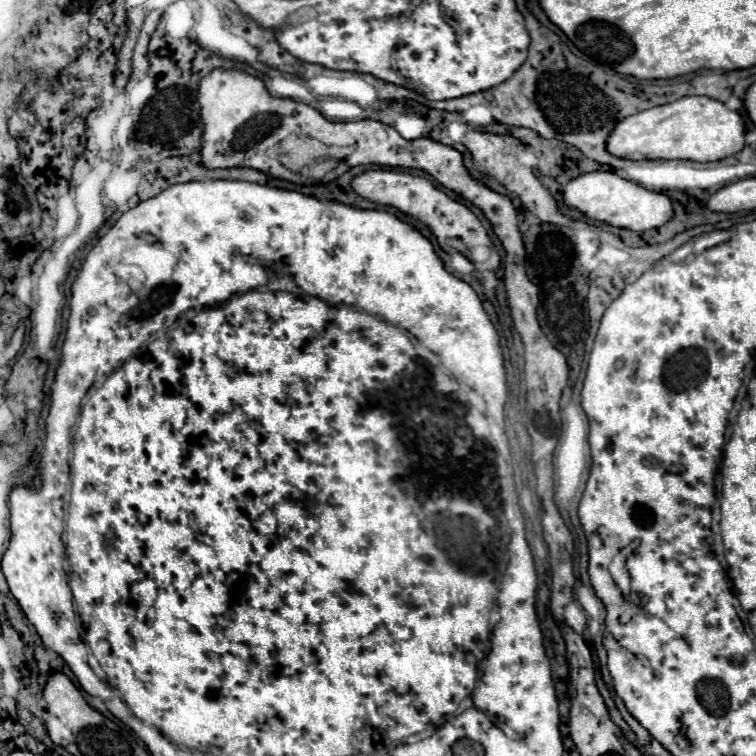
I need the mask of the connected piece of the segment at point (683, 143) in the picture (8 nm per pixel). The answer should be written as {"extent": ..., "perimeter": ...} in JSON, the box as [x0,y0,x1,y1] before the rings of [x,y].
{"extent":[607,96,745,162],"perimeter":[[[685,96],[671,104],[655,106],[621,120],[607,136],[607,152],[627,160],[695,160],[715,162],[735,156],[743,148],[745,124],[723,102],[707,96]]]}

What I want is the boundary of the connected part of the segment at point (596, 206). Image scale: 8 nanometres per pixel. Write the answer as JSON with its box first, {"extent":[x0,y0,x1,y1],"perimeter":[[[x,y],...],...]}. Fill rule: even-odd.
{"extent":[563,172,673,232],"perimeter":[[[589,172],[573,178],[563,188],[563,202],[573,210],[583,212],[591,220],[599,220],[615,228],[629,228],[635,232],[659,228],[673,216],[671,200],[665,194],[651,192],[635,182],[619,178],[613,172]]]}

